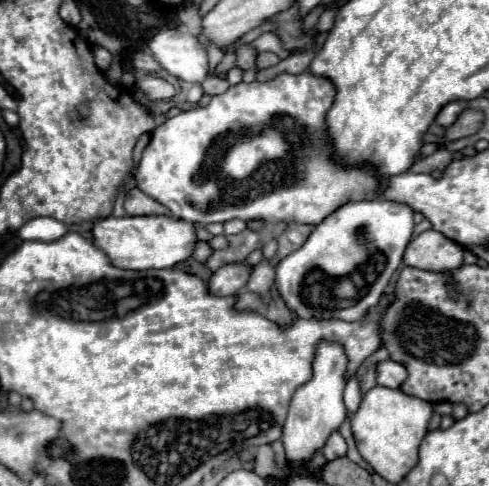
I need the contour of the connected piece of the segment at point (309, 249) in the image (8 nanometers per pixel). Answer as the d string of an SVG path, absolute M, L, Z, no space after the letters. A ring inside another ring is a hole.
M349 201L333 211L327 219L323 219L305 245L285 259L279 261L275 283L271 293L277 293L285 305L295 313L299 319L343 319L343 321L359 321L367 317L367 311L375 307L395 273L401 265L403 251L413 235L413 209L403 203L389 203L389 201Z

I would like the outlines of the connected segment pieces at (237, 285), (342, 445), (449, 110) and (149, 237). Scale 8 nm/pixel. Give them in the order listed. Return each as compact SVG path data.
M223 265L211 275L211 279L207 281L207 289L211 295L219 295L219 297L235 295L241 289L245 289L249 273L251 273L251 267Z
M333 431L321 451L323 451L323 455L325 455L327 461L337 459L337 457L345 457L345 453L347 453L347 443L345 443L345 439L341 437L339 431Z
M455 101L455 103L447 103L447 105L439 111L435 123L437 123L437 125L443 125L443 127L451 127L451 123L455 123L455 119L459 117L461 111L463 111L461 103L457 103L457 101Z
M105 217L93 223L91 241L99 247L115 267L121 269L169 269L185 261L195 245L195 225L169 217Z

